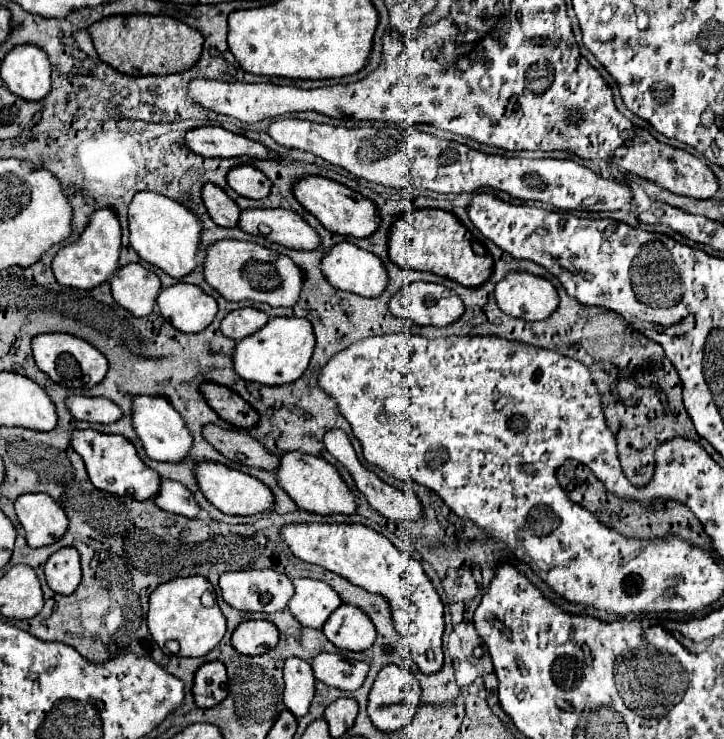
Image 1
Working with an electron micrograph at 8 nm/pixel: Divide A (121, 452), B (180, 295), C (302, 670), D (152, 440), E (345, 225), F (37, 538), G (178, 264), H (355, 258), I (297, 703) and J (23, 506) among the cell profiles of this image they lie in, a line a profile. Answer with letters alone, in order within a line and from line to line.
A
B
C I
D
E
F J
G
H

